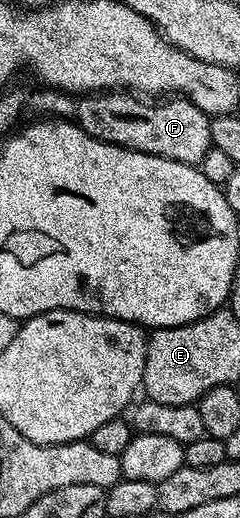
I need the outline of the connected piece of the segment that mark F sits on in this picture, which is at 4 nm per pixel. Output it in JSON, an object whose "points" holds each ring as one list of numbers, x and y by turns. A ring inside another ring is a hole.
{"points":[[124,91,84,95,76,102,74,120,82,127,82,131,86,131,86,135,99,141,146,155,165,157,183,165,199,166,206,151,212,148,209,114,203,113,196,104,179,95,161,100,164,101,161,105,151,105,148,101,151,100]]}

